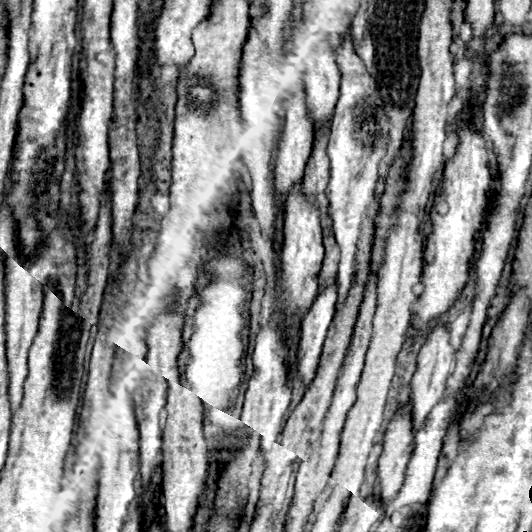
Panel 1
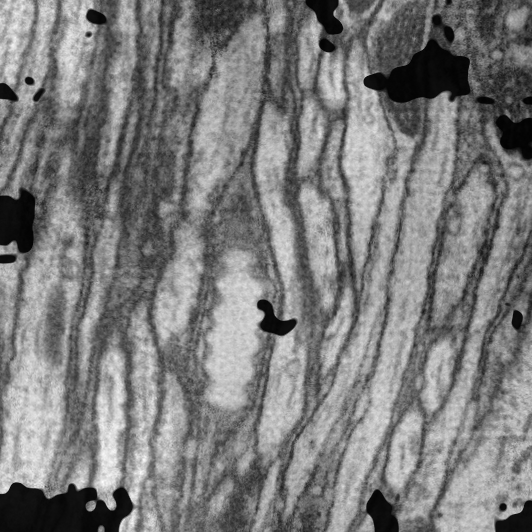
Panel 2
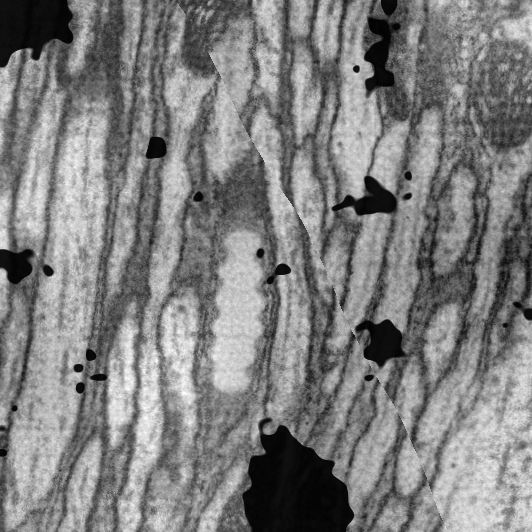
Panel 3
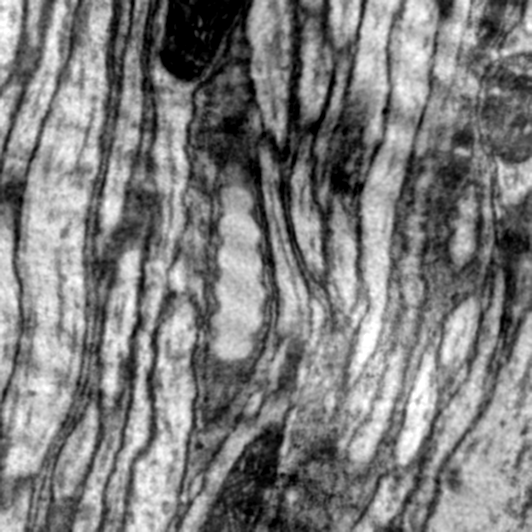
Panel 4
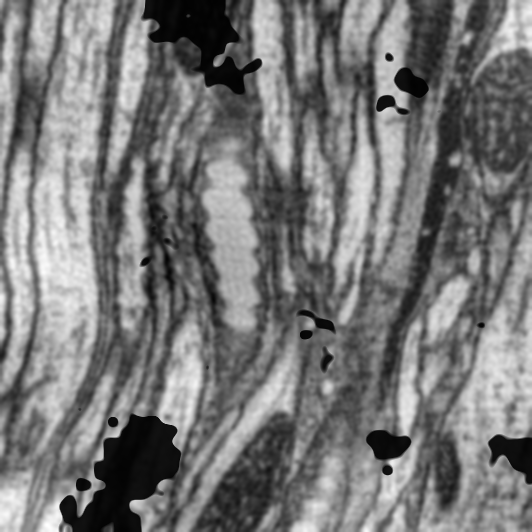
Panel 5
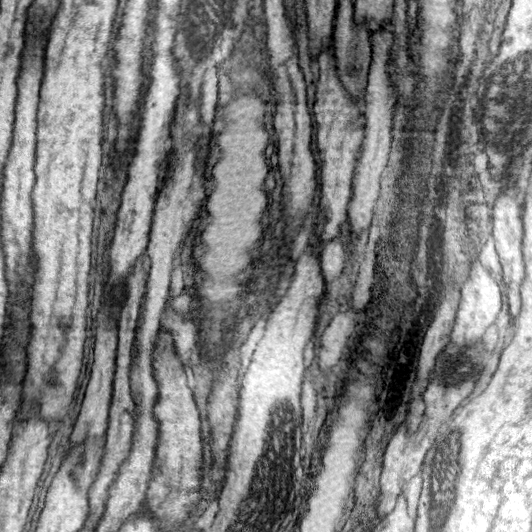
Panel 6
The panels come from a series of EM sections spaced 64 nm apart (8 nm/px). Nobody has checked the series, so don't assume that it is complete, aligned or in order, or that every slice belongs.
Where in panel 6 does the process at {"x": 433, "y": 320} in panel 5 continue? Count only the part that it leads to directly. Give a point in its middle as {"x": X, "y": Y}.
{"x": 481, "y": 302}

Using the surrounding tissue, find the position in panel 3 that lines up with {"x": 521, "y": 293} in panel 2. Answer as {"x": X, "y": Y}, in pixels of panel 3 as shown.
{"x": 520, "y": 277}

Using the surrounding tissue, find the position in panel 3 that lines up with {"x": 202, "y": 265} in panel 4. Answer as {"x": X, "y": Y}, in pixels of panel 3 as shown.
{"x": 201, "y": 280}

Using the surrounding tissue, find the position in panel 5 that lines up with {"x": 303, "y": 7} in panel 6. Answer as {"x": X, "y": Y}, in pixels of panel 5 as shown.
{"x": 291, "y": 16}

